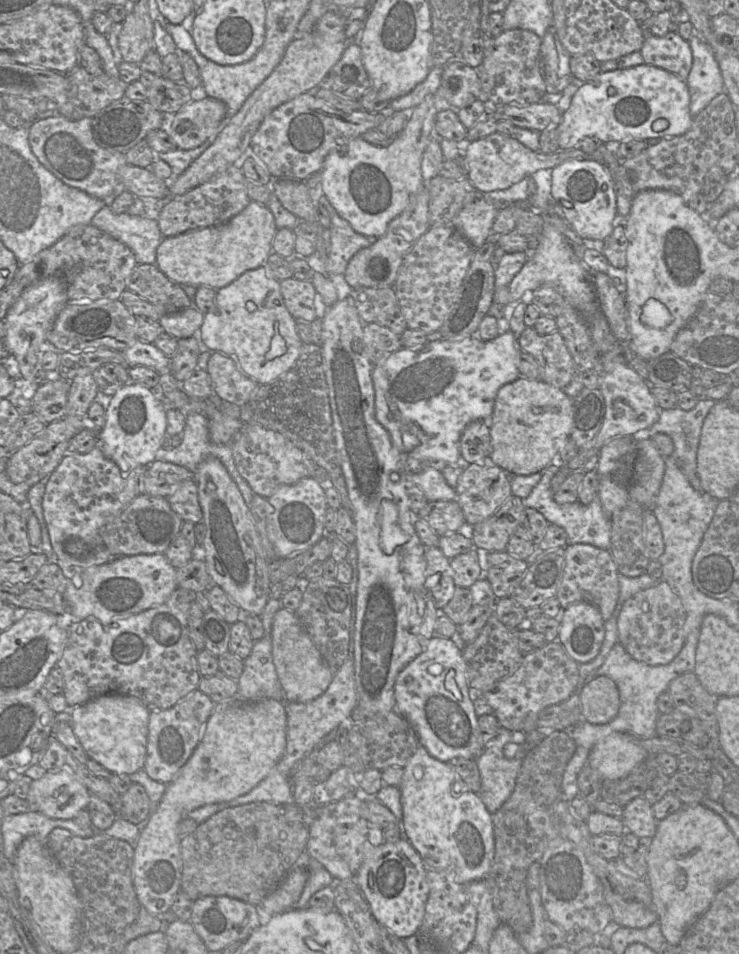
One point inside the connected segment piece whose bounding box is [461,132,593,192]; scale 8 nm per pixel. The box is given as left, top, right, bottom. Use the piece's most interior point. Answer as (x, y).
(496, 162)

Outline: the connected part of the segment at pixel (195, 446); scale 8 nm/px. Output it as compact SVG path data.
M187 413L181 444L170 451L164 449L162 461L183 466L194 473L207 457L216 457L223 463L249 507L254 492L235 465L231 445L214 444L209 438L208 418L201 413Z

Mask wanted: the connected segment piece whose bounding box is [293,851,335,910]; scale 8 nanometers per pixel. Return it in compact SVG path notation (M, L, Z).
M306 851L301 853L294 866L305 866L308 878L294 910L303 909L307 906L310 898L319 890L334 885L335 879L315 859L311 858Z

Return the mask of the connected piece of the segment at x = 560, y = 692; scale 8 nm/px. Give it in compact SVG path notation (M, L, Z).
M559 641L548 642L542 648L524 654L521 665L512 675L497 682L481 695L493 709L501 727L528 733L536 729L536 719L540 711L565 701L579 691L582 679L578 667L579 663L567 654Z

